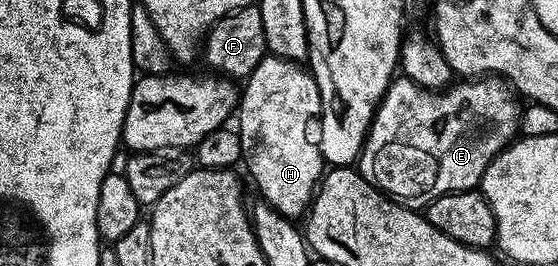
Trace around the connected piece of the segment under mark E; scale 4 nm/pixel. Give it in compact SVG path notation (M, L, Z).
M396 77L387 86L387 92L384 93L383 99L379 102L378 107L375 108L375 115L371 119L371 128L367 130L367 139L363 142L362 151L359 152L357 169L365 177L365 181L374 183L378 191L383 192L383 194L395 200L395 202L402 203L403 206L412 209L426 208L427 204L434 199L450 192L476 190L480 186L482 175L485 173L485 169L489 166L491 160L510 146L516 136L520 134L520 114L521 103L517 98L516 92L504 80L498 77L471 77L466 81L452 82L450 87L441 91L430 91L421 85L417 85L411 79Z

